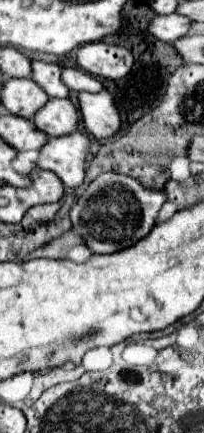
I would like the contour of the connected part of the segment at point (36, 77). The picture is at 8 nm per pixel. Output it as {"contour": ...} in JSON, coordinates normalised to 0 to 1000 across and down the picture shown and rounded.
{"contour":[[[162,141],[162,187],[181,187],[240,224],[338,224],[338,201],[299,182],[309,155],[279,145]]]}

